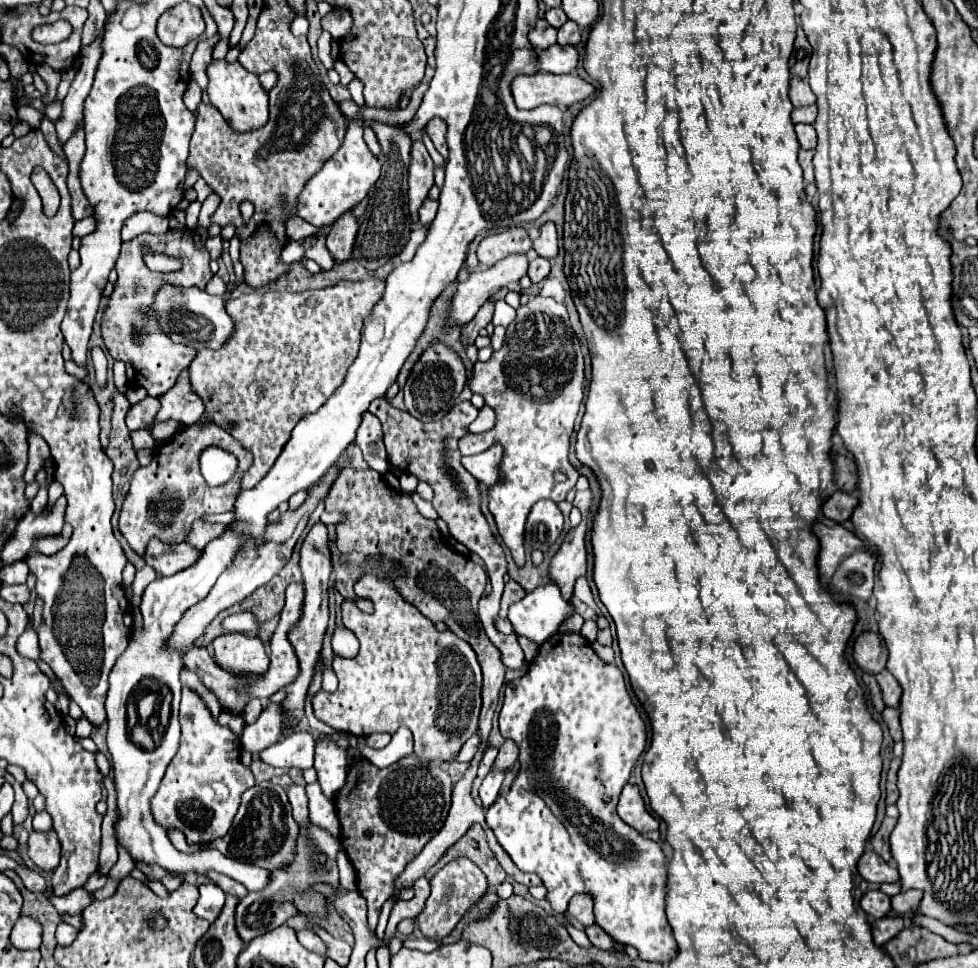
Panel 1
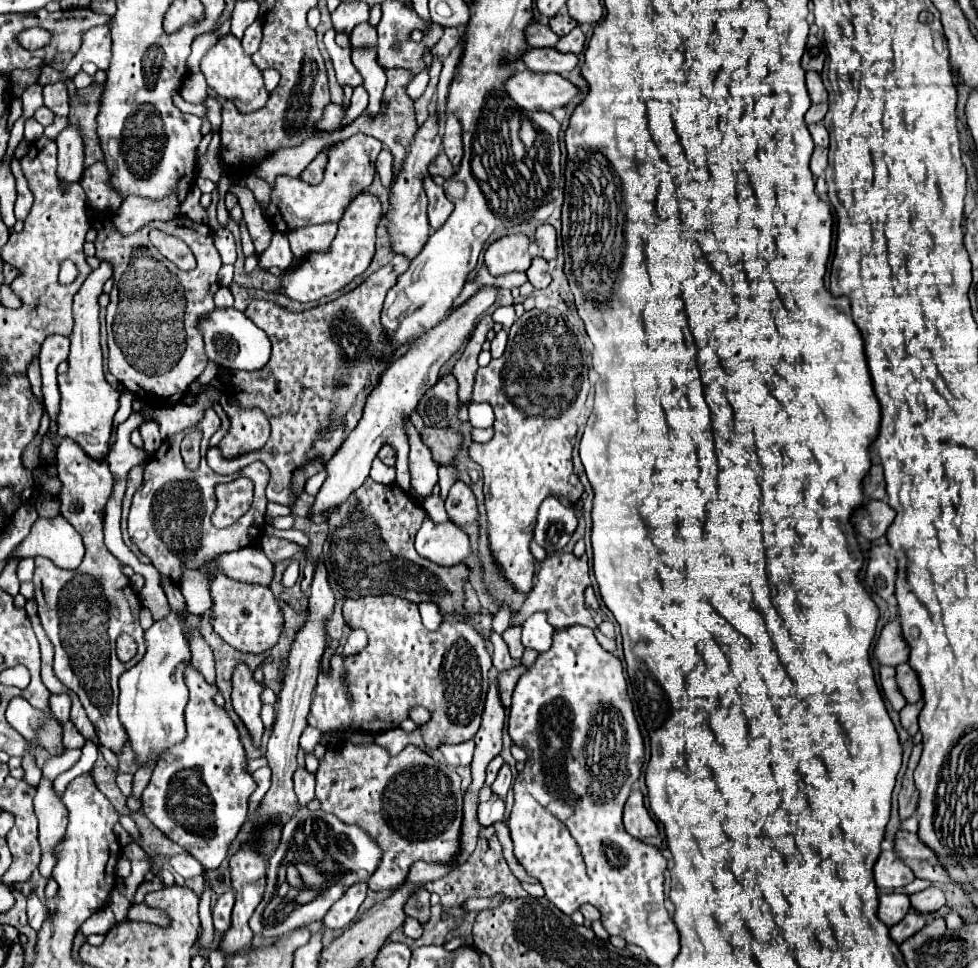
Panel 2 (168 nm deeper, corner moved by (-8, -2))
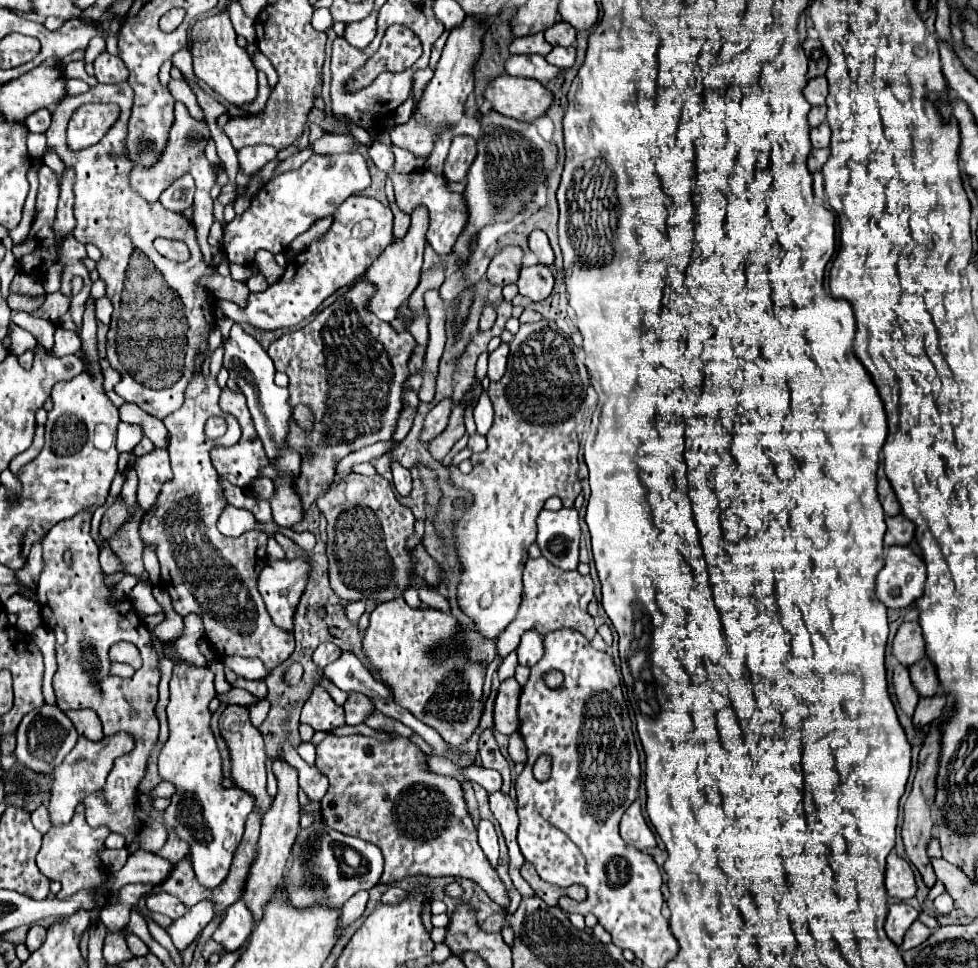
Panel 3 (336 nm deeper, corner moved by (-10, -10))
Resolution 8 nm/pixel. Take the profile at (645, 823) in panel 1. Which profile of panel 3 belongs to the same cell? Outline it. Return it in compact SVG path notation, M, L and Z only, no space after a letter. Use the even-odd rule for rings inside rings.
M635 801L623 815L621 819L621 837L627 845L633 845L639 851L651 849L655 847L655 835L649 829L643 813L641 813L641 805L639 801Z

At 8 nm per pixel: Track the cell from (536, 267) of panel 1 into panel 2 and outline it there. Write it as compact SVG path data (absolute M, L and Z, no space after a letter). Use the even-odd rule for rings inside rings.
M535 257L531 267L527 269L527 277L535 289L545 289L551 283L551 273L549 273L547 261L543 257Z

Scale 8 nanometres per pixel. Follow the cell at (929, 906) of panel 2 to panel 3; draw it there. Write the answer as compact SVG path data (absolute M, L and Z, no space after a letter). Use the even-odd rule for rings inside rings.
M949 893L939 895L939 897L935 899L935 909L937 909L939 913L947 915L947 913L953 909L953 899L951 899L951 895L949 895Z

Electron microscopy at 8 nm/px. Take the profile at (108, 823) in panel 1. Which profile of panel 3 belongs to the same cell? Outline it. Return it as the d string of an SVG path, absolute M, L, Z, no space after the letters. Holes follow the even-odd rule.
M67 711L67 717L73 721L73 725L75 725L79 735L89 737L93 741L103 737L101 721L99 721L99 717L93 711Z

